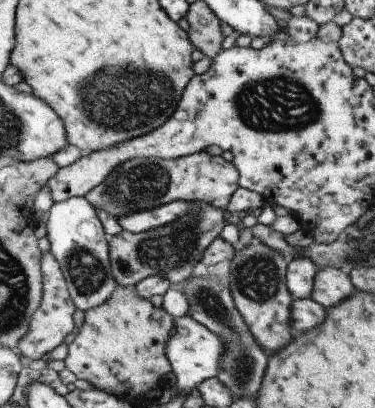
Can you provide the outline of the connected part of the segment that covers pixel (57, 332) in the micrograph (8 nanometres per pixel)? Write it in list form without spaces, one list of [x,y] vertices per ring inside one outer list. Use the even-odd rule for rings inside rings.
[[[51,251],[43,253],[43,304],[40,309],[36,310],[32,317],[30,329],[23,339],[20,340],[19,349],[24,357],[28,360],[42,359],[44,355],[52,353],[58,345],[64,343],[64,339],[73,333],[76,329],[74,325],[74,313],[76,313],[76,305],[72,301],[72,294],[68,287],[68,280],[58,263],[58,259],[52,255]]]

